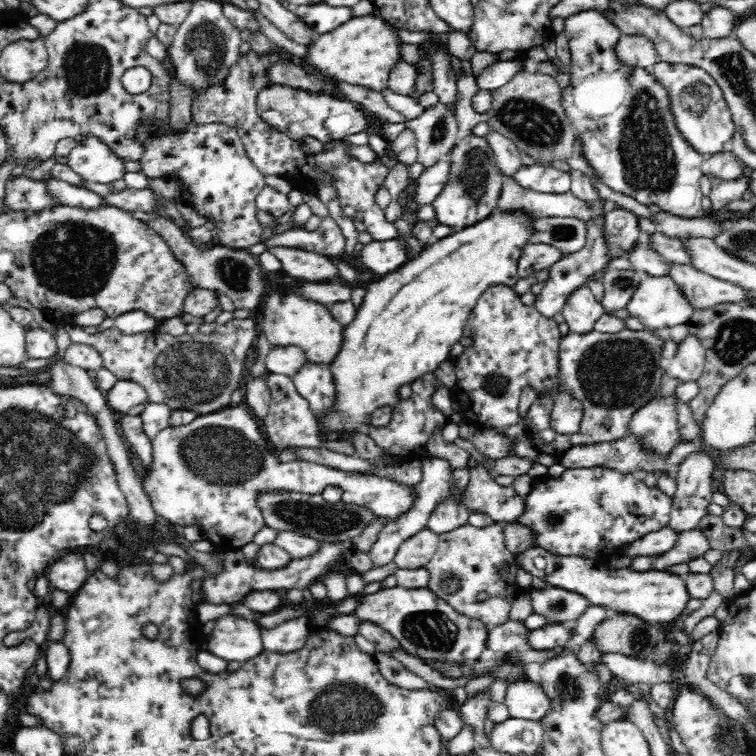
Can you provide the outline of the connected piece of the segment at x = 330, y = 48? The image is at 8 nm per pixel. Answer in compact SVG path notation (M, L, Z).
M380 16L352 17L327 34L317 35L308 46L306 59L296 61L306 70L319 72L332 82L346 82L378 92L389 87L390 70L401 58L398 30Z

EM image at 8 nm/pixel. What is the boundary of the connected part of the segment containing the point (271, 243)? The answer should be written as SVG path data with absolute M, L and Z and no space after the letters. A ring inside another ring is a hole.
M329 215L322 219L318 229L310 232L304 228L284 230L282 234L273 233L263 241L267 249L274 247L294 247L310 250L324 256L343 255L345 240L339 224Z

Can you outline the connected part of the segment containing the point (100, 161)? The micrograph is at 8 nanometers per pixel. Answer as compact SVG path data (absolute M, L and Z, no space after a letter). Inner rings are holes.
M86 137L70 150L67 165L84 182L112 183L123 179L124 160L117 157L98 137Z

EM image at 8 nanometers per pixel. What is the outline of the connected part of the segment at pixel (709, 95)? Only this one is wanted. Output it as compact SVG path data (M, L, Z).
M659 61L654 65L653 78L665 90L676 132L692 149L701 156L711 156L731 148L731 140L737 130L735 120L732 119L728 102L724 99L724 91L707 71L687 63L669 64Z

